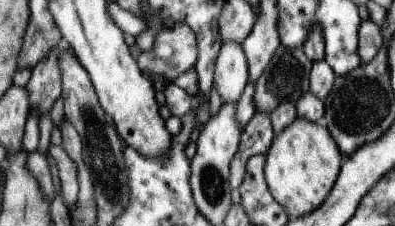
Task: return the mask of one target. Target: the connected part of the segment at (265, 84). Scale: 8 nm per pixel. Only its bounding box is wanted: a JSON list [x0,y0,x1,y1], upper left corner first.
[253,45,311,112]

